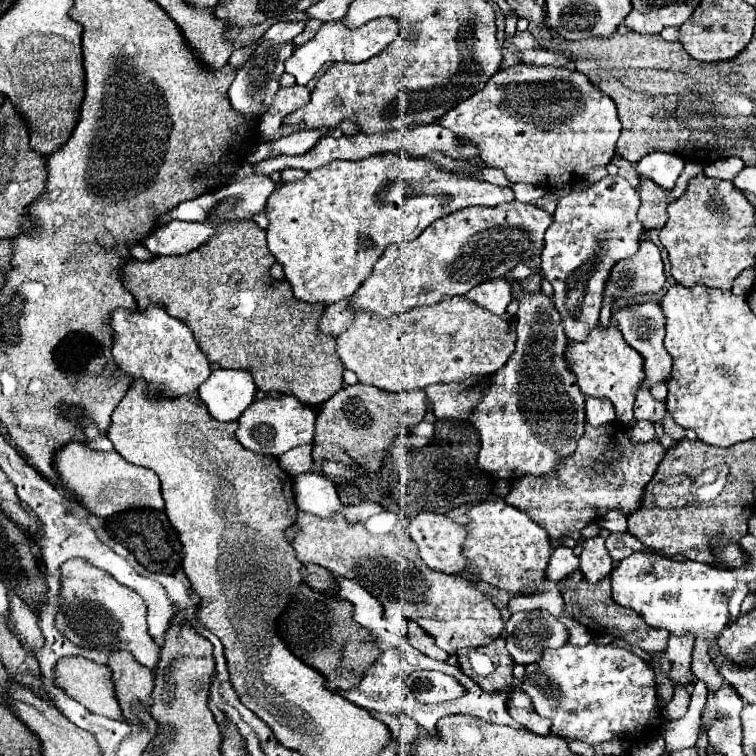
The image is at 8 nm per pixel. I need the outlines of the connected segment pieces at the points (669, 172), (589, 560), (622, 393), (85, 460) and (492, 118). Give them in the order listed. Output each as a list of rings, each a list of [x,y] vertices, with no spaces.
[[[650,152],[636,164],[636,174],[648,178],[664,190],[672,190],[684,170],[684,160],[670,152]]]
[[[602,536],[588,538],[584,544],[584,550],[580,554],[580,570],[582,570],[584,578],[590,582],[598,582],[598,580],[602,580],[602,576],[608,576],[612,572],[612,568],[614,568],[614,564],[604,546],[604,538]]]
[[[596,326],[586,338],[586,342],[578,342],[578,344],[574,342],[568,346],[566,360],[568,360],[570,370],[578,378],[580,390],[586,396],[608,398],[614,404],[616,416],[620,422],[628,424],[634,420],[632,406],[634,406],[634,396],[644,380],[644,360],[636,350],[632,350],[626,344],[626,340],[622,338],[616,326],[610,326],[610,328]]]
[[[70,442],[54,456],[54,468],[64,486],[76,494],[80,504],[100,518],[132,508],[164,510],[164,498],[160,494],[160,480],[156,472],[126,462],[116,450],[100,452],[92,450],[84,442]]]
[[[522,64],[500,70],[490,82],[486,82],[484,90],[478,90],[470,100],[462,100],[448,110],[438,124],[452,130],[456,136],[476,142],[484,164],[504,170],[512,184],[526,182],[544,188],[578,182],[590,168],[606,166],[614,158],[614,146],[622,128],[616,104],[594,88],[584,74],[572,68],[532,68]]]

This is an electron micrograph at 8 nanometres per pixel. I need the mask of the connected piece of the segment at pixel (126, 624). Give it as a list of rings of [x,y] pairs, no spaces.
[[[72,558],[62,566],[62,610],[58,612],[56,626],[78,646],[102,652],[130,650],[140,664],[152,670],[158,668],[162,648],[148,634],[146,604],[142,598],[110,578],[110,574],[82,562],[80,558]]]

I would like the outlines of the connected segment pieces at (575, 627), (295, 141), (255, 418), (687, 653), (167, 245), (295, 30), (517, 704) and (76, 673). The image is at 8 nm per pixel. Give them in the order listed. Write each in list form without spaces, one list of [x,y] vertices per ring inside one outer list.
[[[566,618],[566,628],[570,630],[570,642],[574,646],[586,646],[592,640],[592,634],[588,632],[588,628],[570,618]]]
[[[310,128],[310,130],[300,130],[294,132],[286,138],[280,138],[274,142],[274,150],[278,154],[288,154],[288,156],[300,156],[306,154],[308,150],[312,150],[318,140],[324,136],[326,132],[322,128]]]
[[[282,394],[280,398],[266,396],[264,400],[254,400],[242,412],[242,416],[238,418],[238,424],[240,426],[236,430],[236,438],[244,448],[256,454],[264,454],[264,456],[280,456],[296,446],[312,444],[316,412],[294,396],[286,396],[286,394]]]
[[[670,634],[670,638],[668,638],[668,646],[666,646],[664,654],[672,662],[670,680],[674,684],[690,684],[692,682],[692,672],[690,672],[692,646],[694,646],[694,638],[690,634],[684,634],[684,636]]]
[[[210,218],[204,224],[172,220],[166,226],[156,228],[154,234],[144,240],[144,246],[156,256],[188,254],[202,246],[202,242],[206,242],[214,234],[214,228],[218,228],[220,222],[220,218]]]
[[[296,20],[296,22],[276,22],[276,24],[262,36],[262,40],[274,42],[274,44],[288,42],[288,40],[292,40],[294,36],[298,36],[298,34],[304,30],[304,26],[306,26],[304,20]]]
[[[514,688],[512,694],[510,694],[510,698],[508,698],[508,702],[506,702],[506,706],[508,706],[510,716],[518,724],[522,724],[522,728],[532,730],[534,734],[540,734],[540,736],[550,734],[550,720],[538,716],[538,712],[534,710],[530,698],[522,690]]]
[[[64,658],[56,666],[56,682],[82,706],[86,706],[90,712],[112,718],[112,720],[126,720],[120,704],[116,700],[116,686],[112,680],[112,670],[108,666],[96,664],[86,658]]]

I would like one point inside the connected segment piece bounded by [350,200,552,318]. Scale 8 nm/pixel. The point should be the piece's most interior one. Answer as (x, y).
(454, 254)

